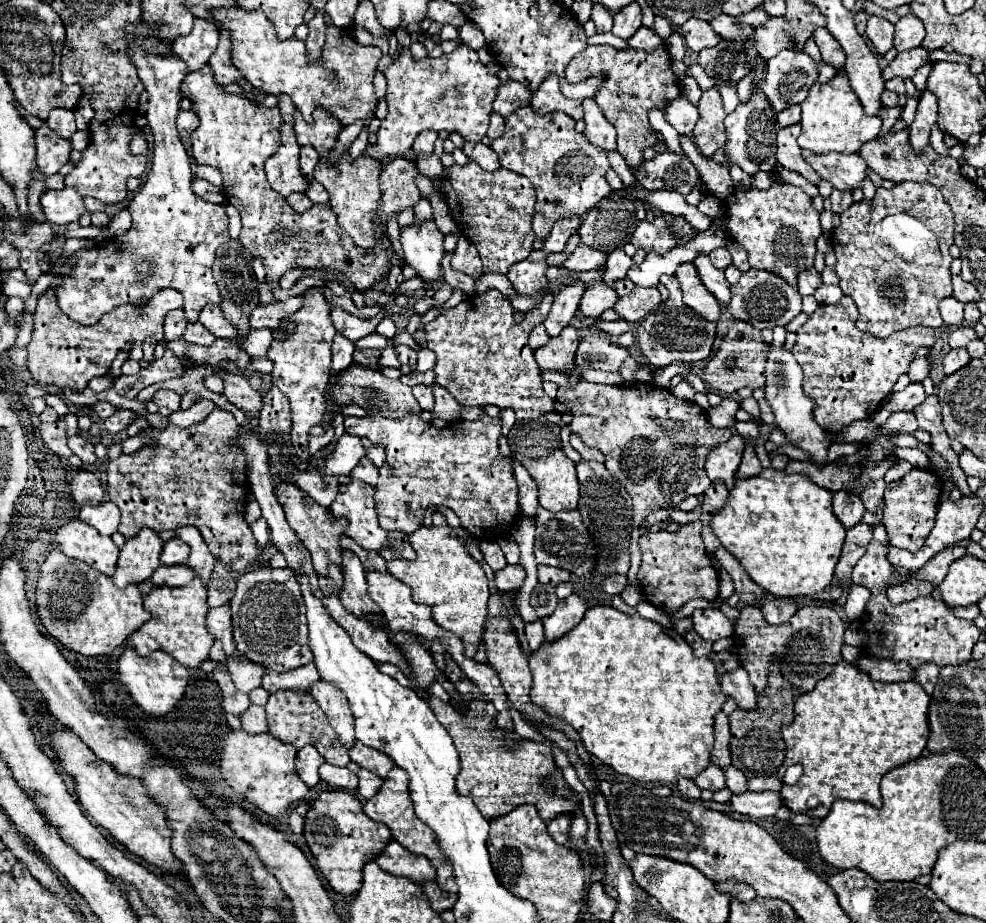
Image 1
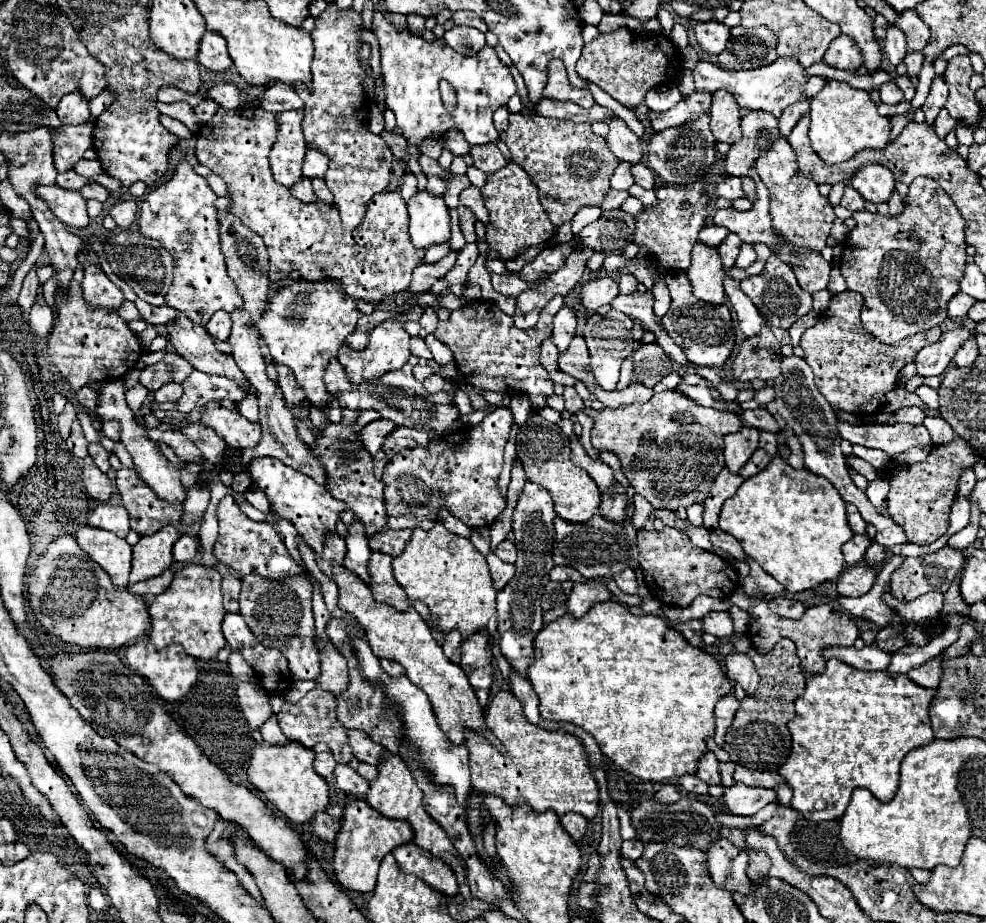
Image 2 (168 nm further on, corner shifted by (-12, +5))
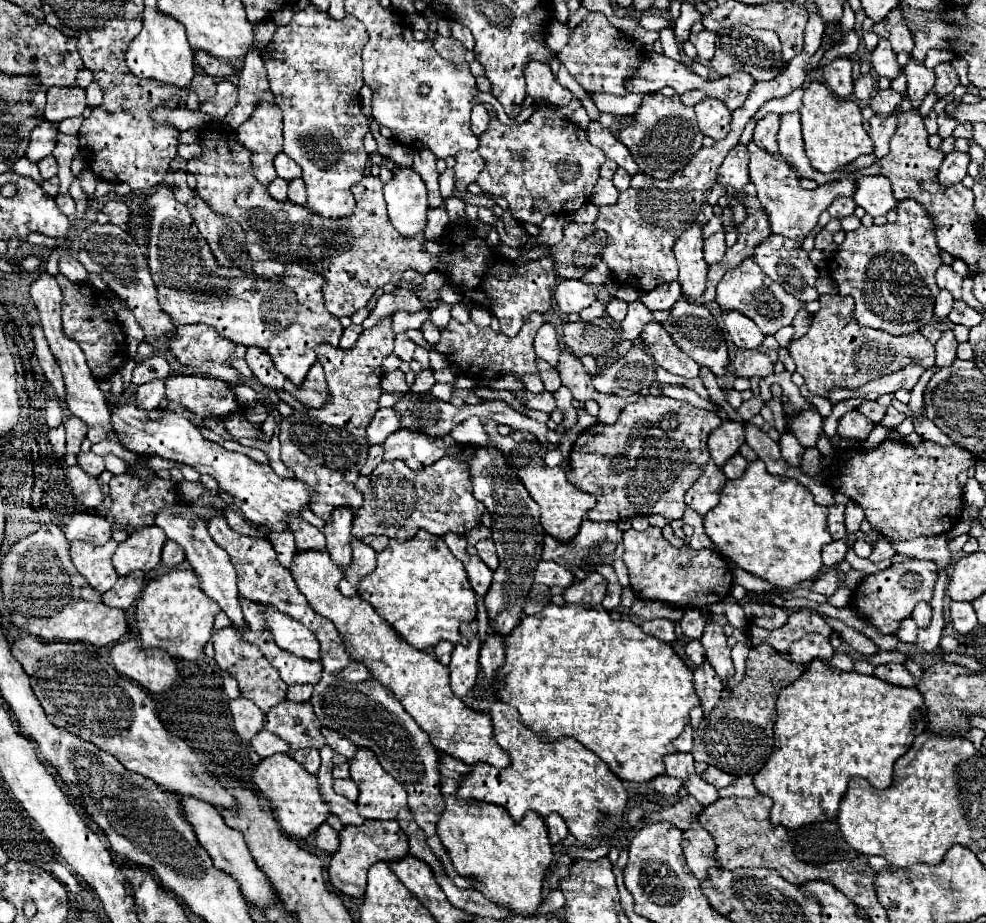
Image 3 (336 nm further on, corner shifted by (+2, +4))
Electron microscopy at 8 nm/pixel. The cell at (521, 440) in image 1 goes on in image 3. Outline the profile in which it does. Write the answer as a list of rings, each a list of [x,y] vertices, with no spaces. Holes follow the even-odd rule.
[[[513,429],[507,437],[503,435],[495,435],[489,437],[495,447],[505,455],[505,461],[509,463],[509,467],[513,469],[513,473],[521,479],[521,483],[525,485],[525,489],[529,491],[529,495],[537,501],[537,505],[541,507],[541,525],[545,529],[545,533],[557,537],[557,539],[569,539],[579,531],[579,525],[583,521],[583,515],[587,509],[591,509],[595,505],[595,499],[591,493],[581,491],[579,487],[575,487],[573,483],[567,481],[565,473],[561,471],[561,467],[547,467],[543,457],[539,455],[541,443],[539,439],[531,433],[531,431],[519,431]]]

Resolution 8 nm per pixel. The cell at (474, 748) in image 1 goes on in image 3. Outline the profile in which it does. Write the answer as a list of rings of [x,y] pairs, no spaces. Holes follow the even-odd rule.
[[[495,701],[491,705],[491,723],[493,723],[493,739],[501,745],[501,749],[505,753],[509,753],[511,757],[511,765],[507,769],[495,769],[493,765],[487,763],[473,763],[471,771],[467,775],[461,777],[461,785],[457,795],[461,799],[479,799],[479,801],[487,801],[487,803],[495,803],[501,805],[505,809],[509,809],[511,817],[515,821],[521,821],[523,815],[527,811],[537,811],[541,817],[547,817],[549,813],[559,813],[565,823],[569,825],[569,831],[575,835],[575,839],[579,839],[583,845],[591,845],[595,835],[597,835],[597,821],[609,811],[609,837],[615,833],[615,829],[621,827],[621,815],[627,803],[627,791],[623,787],[623,783],[619,781],[619,777],[615,777],[611,773],[611,769],[589,749],[585,749],[579,741],[571,739],[571,737],[561,737],[557,741],[541,741],[539,735],[531,733],[521,721],[517,711],[503,701]]]

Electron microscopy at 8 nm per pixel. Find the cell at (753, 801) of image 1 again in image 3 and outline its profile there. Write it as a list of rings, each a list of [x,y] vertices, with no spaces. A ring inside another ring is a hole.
[[[693,773],[693,775],[689,777],[689,781],[685,783],[685,787],[687,787],[687,791],[689,791],[703,807],[709,807],[709,805],[713,805],[713,803],[719,799],[717,787],[711,785],[711,783],[707,783],[705,779],[701,779],[697,773]]]

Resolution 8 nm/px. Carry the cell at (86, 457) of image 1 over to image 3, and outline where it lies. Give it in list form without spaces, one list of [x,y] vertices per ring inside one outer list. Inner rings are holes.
[[[91,451],[87,453],[79,453],[77,455],[77,463],[83,467],[83,471],[91,477],[99,477],[103,471],[105,471],[105,463],[103,463],[103,457],[101,455],[95,455]]]

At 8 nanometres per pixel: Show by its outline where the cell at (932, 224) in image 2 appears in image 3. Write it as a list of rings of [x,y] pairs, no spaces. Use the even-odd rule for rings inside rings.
[[[905,199],[899,203],[899,219],[883,227],[859,227],[845,233],[845,241],[829,259],[829,275],[839,287],[841,295],[851,295],[855,299],[855,321],[863,327],[873,327],[889,335],[905,335],[919,331],[925,323],[933,319],[935,297],[939,287],[935,283],[935,271],[941,265],[941,249],[935,239],[933,217],[915,199]]]

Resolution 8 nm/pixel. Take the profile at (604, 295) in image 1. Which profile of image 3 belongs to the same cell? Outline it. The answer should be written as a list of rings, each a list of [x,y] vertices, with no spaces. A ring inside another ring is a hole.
[[[563,279],[555,287],[555,301],[563,313],[581,313],[597,299],[593,285],[581,279]]]

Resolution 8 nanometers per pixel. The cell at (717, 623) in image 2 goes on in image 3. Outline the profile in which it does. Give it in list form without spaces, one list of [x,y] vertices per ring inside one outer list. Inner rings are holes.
[[[685,609],[683,619],[679,623],[689,639],[701,639],[705,629],[705,617],[699,613],[699,609]]]

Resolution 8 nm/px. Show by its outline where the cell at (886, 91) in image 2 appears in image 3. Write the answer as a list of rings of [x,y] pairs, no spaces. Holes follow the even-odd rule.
[[[861,75],[857,81],[855,81],[855,97],[861,99],[861,101],[869,101],[871,99],[871,93],[873,93],[873,79],[871,75]]]

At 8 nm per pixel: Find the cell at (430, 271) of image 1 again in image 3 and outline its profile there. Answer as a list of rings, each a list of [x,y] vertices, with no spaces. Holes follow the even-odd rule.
[[[399,167],[393,179],[385,185],[385,201],[393,227],[403,237],[423,233],[427,225],[427,187],[411,167]]]

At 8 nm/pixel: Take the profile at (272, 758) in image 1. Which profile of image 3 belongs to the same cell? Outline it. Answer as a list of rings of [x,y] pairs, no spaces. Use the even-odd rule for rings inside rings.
[[[277,753],[267,759],[261,759],[251,773],[251,785],[265,799],[269,799],[273,803],[273,809],[279,815],[279,825],[281,825],[283,833],[289,837],[303,839],[303,837],[311,835],[315,831],[315,827],[319,827],[331,813],[319,795],[317,777],[307,773],[291,755]]]

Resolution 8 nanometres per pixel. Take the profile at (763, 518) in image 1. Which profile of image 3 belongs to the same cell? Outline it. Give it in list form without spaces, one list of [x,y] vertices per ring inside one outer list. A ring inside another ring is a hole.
[[[761,459],[749,463],[745,475],[739,479],[725,483],[719,505],[705,515],[705,533],[717,545],[719,553],[727,555],[737,567],[769,581],[777,589],[789,589],[805,579],[815,579],[815,575],[823,569],[821,547],[833,541],[827,529],[827,507],[817,505],[813,501],[813,493],[797,479],[765,471],[765,463]]]

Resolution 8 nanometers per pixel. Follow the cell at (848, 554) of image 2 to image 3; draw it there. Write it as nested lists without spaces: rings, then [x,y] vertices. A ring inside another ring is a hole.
[[[831,541],[829,545],[823,547],[823,563],[827,567],[837,567],[847,553],[847,543],[845,541]]]

